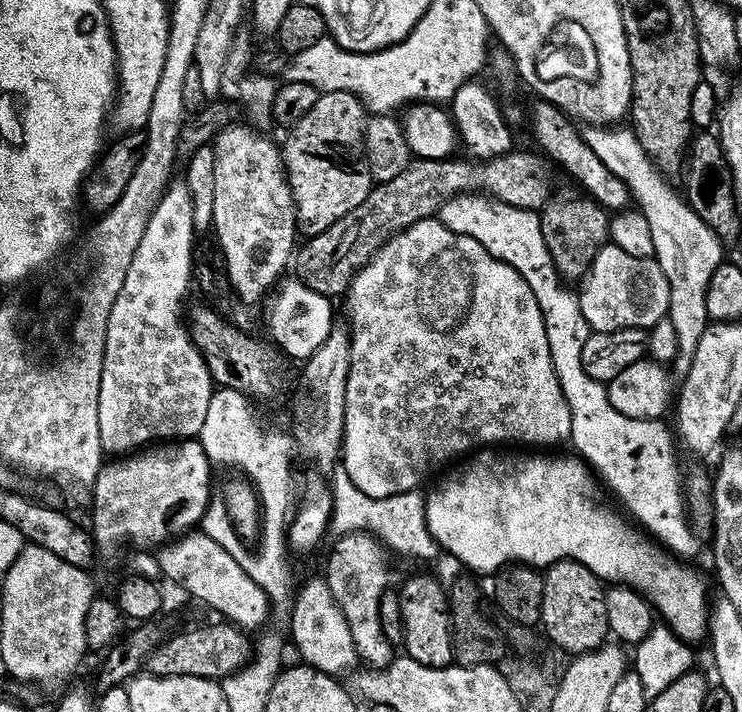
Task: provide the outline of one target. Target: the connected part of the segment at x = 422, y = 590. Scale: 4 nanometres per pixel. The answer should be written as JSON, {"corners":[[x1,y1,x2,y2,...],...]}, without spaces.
{"corners":[[412,576,398,588,404,619,403,651,414,662,431,668,447,668,452,659,452,618,448,615,448,594,432,576]]}

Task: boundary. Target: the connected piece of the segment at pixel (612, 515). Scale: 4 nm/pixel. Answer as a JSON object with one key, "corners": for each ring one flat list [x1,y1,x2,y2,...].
{"corners":[[480,450,461,472,427,493,426,522,441,549,461,560,473,573,495,573,506,564,547,566,556,560,582,562,602,582,615,582,639,590,665,625,681,640,705,639,710,619,709,601,704,601,704,580,680,558,670,558,657,541,633,526,615,507,600,504,601,485,591,468,575,455,503,456,500,450]]}

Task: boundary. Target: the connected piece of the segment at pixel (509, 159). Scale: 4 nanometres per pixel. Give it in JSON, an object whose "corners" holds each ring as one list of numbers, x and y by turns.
{"corners":[[513,150,483,162,457,158,413,159,406,170,394,174,390,182,372,187,362,206,354,206,350,214,338,218,326,230,307,237,294,252,295,275,318,294,329,298,343,297,356,277,356,271,391,236,403,228,409,228,414,222,433,219,440,207,454,196,483,194,515,208,543,208,550,199,548,187,552,184,552,172,548,169,549,163,541,155,535,154]]}

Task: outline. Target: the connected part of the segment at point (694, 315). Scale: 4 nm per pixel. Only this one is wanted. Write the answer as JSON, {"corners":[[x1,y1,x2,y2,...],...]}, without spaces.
{"corners":[[587,125,581,136,588,146,592,148,594,154,602,160,602,163,617,178,622,179,630,190,631,199,643,209,644,217,648,220,650,234,654,238,656,247,654,258,662,266,666,278,670,282,670,306,668,307,667,319,674,322,674,330,678,330,678,354,674,361,675,375,682,378,690,370,690,362,694,358,694,350,698,350,698,338,708,329,710,323,708,311,706,310,706,290,710,286,710,274,718,270,720,264,725,263,725,245,721,243,714,230,710,228,694,212,683,195,678,193,669,185,667,177,657,168,655,161,652,161,642,146,637,141,637,136,633,129,624,126,600,127]]}

